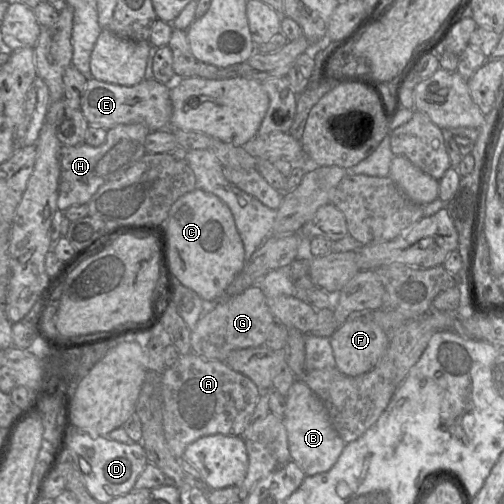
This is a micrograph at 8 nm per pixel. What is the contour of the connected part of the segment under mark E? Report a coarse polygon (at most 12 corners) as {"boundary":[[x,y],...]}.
{"boundary":[[91,78],[81,111],[111,129],[170,127],[170,85],[133,86]]}

